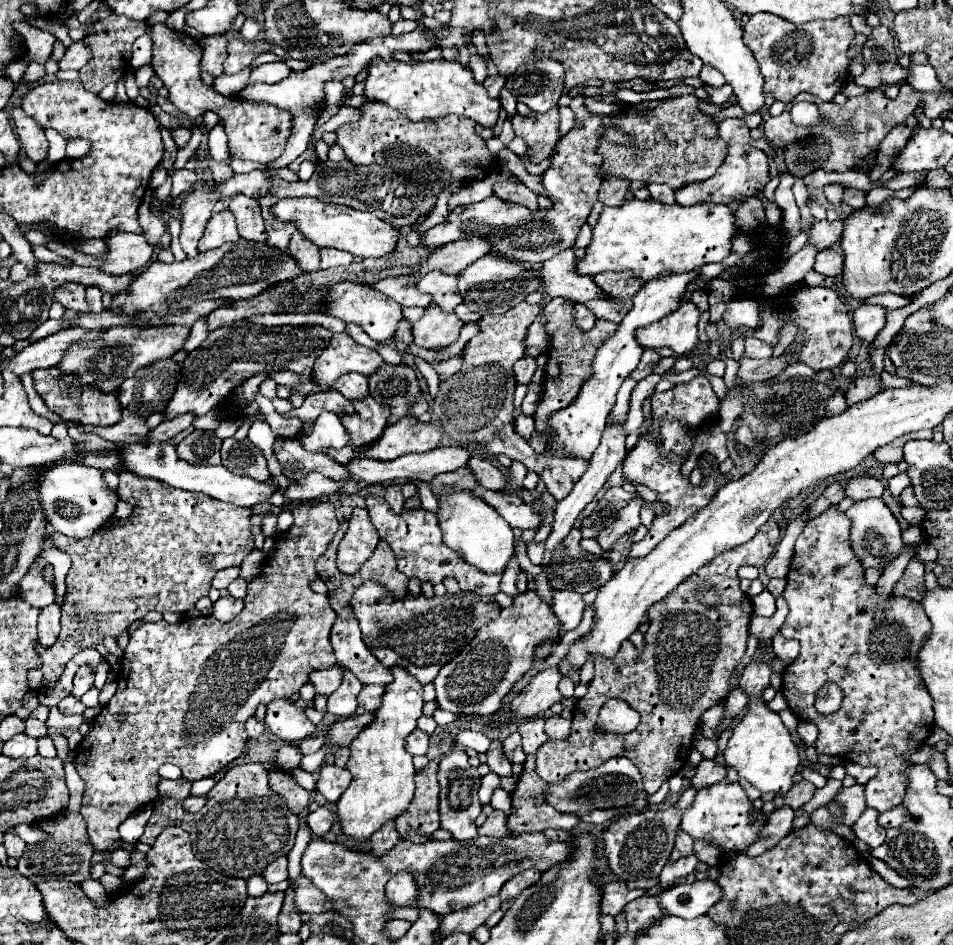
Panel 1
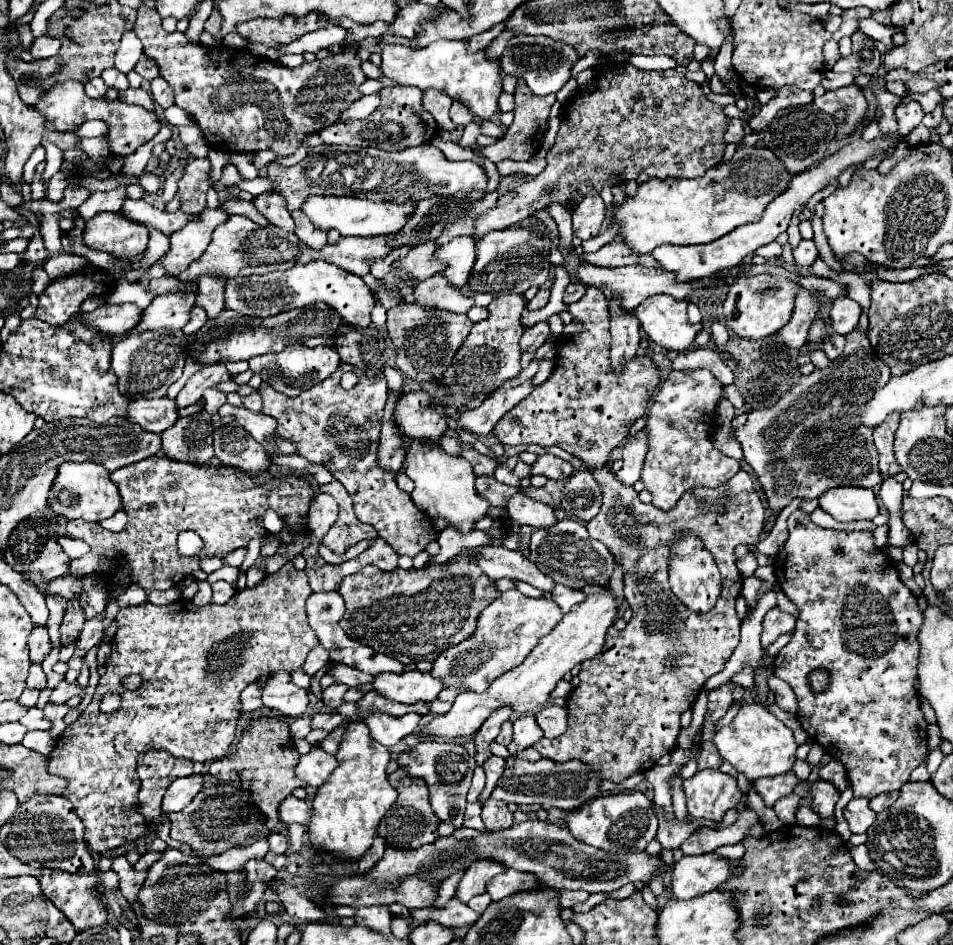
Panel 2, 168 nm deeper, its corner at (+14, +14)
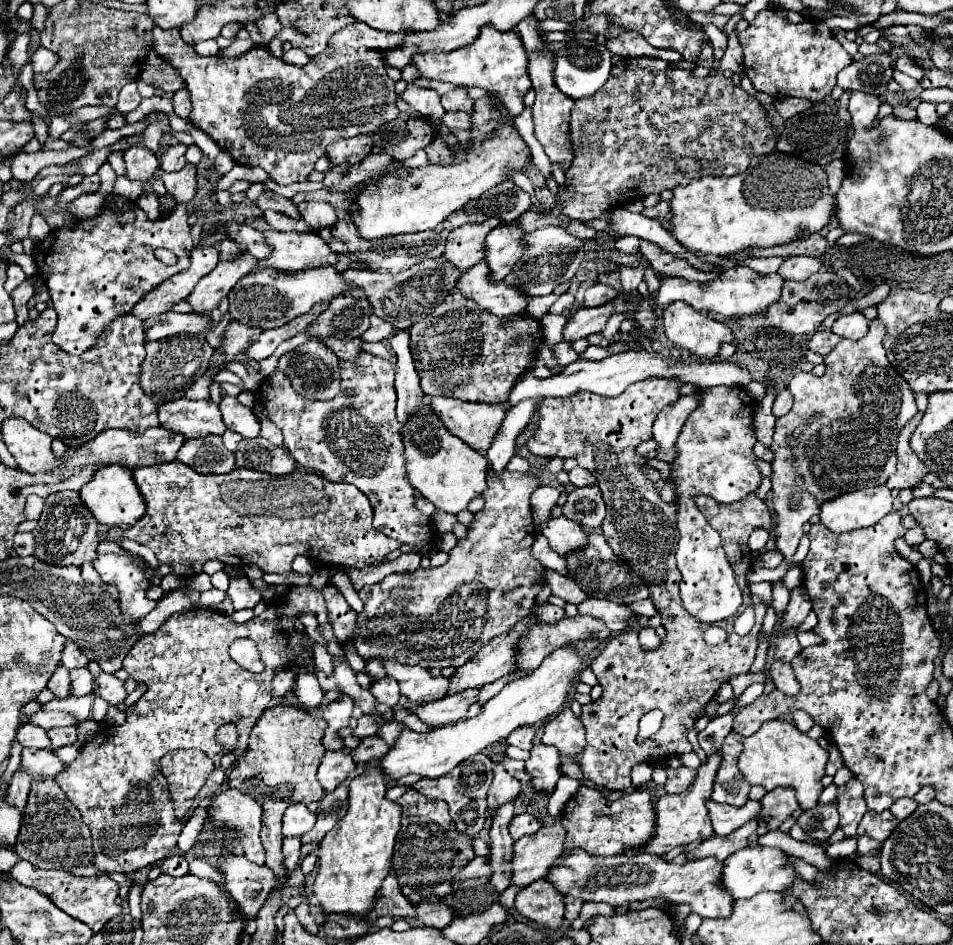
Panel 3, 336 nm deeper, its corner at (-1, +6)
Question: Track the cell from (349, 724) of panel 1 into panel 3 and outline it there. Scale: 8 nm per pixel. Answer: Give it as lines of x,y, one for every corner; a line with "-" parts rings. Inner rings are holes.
464,690
460,694
446,696
442,700
432,700
432,702
408,700
406,708
432,728
448,726
466,718
466,710
470,704
476,702
476,696
478,696
478,690

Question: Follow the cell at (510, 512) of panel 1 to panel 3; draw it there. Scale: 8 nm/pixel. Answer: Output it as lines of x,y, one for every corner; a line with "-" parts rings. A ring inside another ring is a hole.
566,516
550,518
546,524
538,524
542,534
550,540
550,546
560,556
568,554
568,550
576,550
586,542
586,532
578,522
568,520

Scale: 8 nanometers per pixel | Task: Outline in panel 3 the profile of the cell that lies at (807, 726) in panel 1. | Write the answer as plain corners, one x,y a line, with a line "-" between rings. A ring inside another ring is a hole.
774,660
772,668
770,668
770,676
772,676
776,688
780,692
784,692
786,696
796,696
800,692
800,684
798,684
798,680
796,680
790,664

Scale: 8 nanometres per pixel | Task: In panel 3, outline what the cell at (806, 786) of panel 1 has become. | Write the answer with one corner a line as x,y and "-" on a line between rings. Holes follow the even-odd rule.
776,788
770,790
762,800
762,810
760,816
768,818
768,830
778,830
780,824
794,812
800,808
798,800
796,800
796,792
792,788

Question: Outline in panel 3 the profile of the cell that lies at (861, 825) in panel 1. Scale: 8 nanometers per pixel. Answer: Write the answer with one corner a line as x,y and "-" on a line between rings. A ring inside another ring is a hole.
866,812
862,822
858,824
858,836
868,836
878,842
884,842
888,834
898,826
898,820
888,812

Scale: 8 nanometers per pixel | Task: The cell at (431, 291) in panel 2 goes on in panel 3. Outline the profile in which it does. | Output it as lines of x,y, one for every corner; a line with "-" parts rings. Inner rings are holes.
484,262
472,266
472,270
466,270
456,280
456,292
460,292
464,298
474,300
482,310
496,314
496,316
510,316
524,312
528,300
520,290
512,290
510,286
504,286
502,282
488,282
488,266

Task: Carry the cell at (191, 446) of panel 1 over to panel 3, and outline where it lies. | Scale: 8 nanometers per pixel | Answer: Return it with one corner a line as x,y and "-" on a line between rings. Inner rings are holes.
216,434
186,440
178,450
178,460
200,474
224,474
236,468
234,454
226,450

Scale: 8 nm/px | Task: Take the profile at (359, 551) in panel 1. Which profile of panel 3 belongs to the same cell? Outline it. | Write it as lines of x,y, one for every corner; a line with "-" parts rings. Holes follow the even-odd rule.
172,462
140,468
134,472
134,480
144,496
146,514
128,530
108,530
102,540
118,544
122,538
136,540
152,548
158,562
168,564
182,580
200,574
210,558
218,558
226,566
240,568
244,564
256,564
262,572
286,574
292,570
296,554
304,554
318,564
362,568
400,548
400,542
372,528
372,506
356,486
328,482
328,510
324,510
324,494
312,482
304,482
304,470
286,476
246,468
234,468
230,474
198,474
182,462
-
282,490
296,490
296,500
302,500
300,512
310,516
282,518
278,514
244,514
276,512
288,506
288,502
282,502
288,500

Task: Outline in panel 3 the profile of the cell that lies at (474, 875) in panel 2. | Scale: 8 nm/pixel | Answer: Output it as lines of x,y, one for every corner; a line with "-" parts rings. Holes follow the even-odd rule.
552,824
548,828
540,828
532,836
522,836
514,842
512,852
512,886
528,886
546,876
552,862
564,850
564,828
560,824

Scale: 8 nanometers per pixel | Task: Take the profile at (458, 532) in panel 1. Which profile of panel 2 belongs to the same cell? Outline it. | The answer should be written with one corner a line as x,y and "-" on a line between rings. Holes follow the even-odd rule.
411,438
411,442
417,442
417,446
413,446
413,450
409,450
405,456
403,470
415,482
415,490
411,492
415,506
419,506
431,518
447,518
463,534
471,532
473,522
487,516
489,508
489,502
475,492
473,466
463,456
447,454
437,442
431,442
429,448
421,446
421,442
427,442
427,438

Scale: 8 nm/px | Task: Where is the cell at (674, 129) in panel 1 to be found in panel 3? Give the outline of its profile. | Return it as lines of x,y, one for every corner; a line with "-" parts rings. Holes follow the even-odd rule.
620,58
606,84
596,94
576,100
572,108
570,134
574,160
566,170
566,184
558,186
562,194
556,196
556,206
572,220
590,222
616,206
672,190
688,184
692,178
740,174
754,156
768,154
776,146
776,130
766,122
762,110
756,98
724,76
694,78
688,70
670,68
660,58

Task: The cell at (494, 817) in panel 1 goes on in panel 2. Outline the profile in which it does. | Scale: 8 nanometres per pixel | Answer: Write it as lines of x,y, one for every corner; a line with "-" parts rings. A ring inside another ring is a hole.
487,800
481,812
481,818
487,826
487,830
505,830
513,826
513,812
507,808
505,802
499,800

